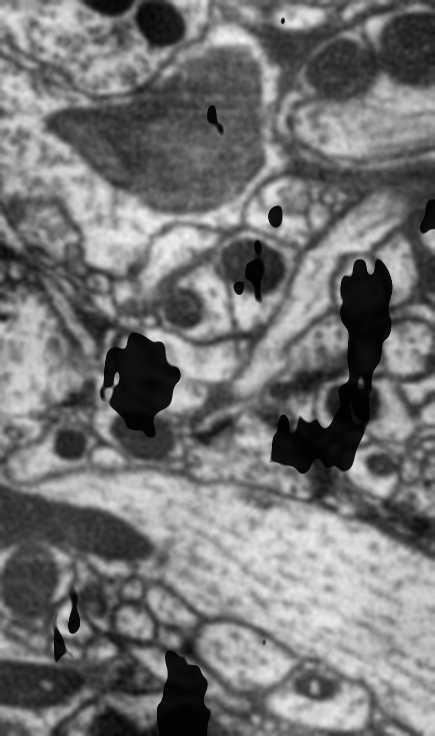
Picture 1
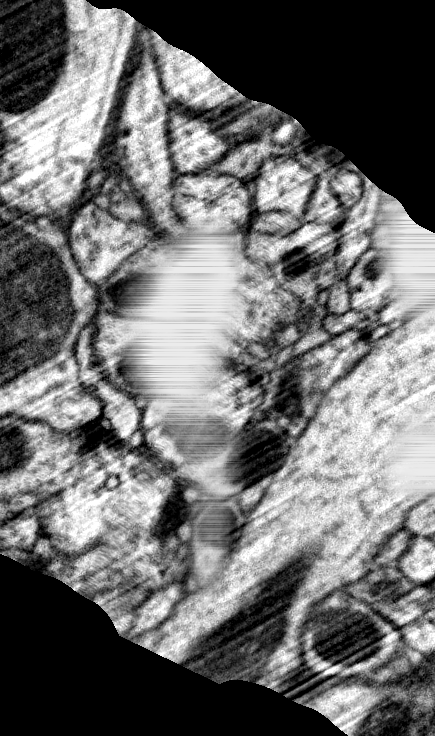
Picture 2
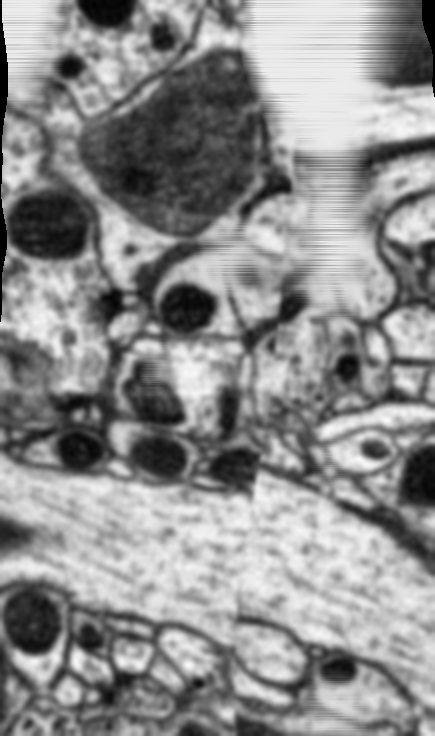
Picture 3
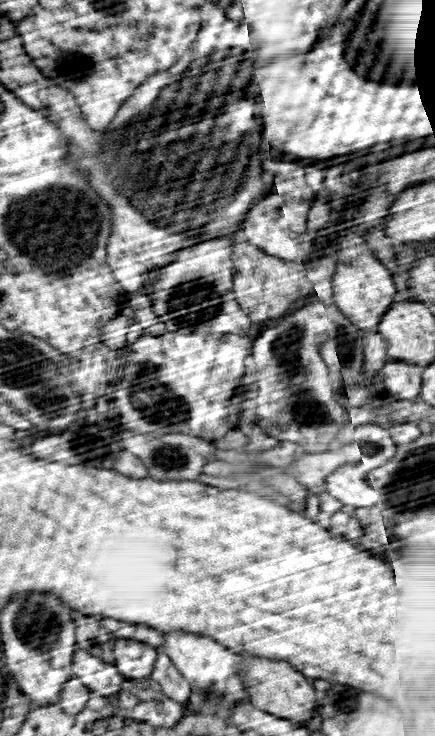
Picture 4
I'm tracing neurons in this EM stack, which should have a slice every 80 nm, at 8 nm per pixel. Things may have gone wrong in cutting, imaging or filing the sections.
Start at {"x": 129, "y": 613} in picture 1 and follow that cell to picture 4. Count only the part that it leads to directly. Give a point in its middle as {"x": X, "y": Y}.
{"x": 135, "y": 661}

